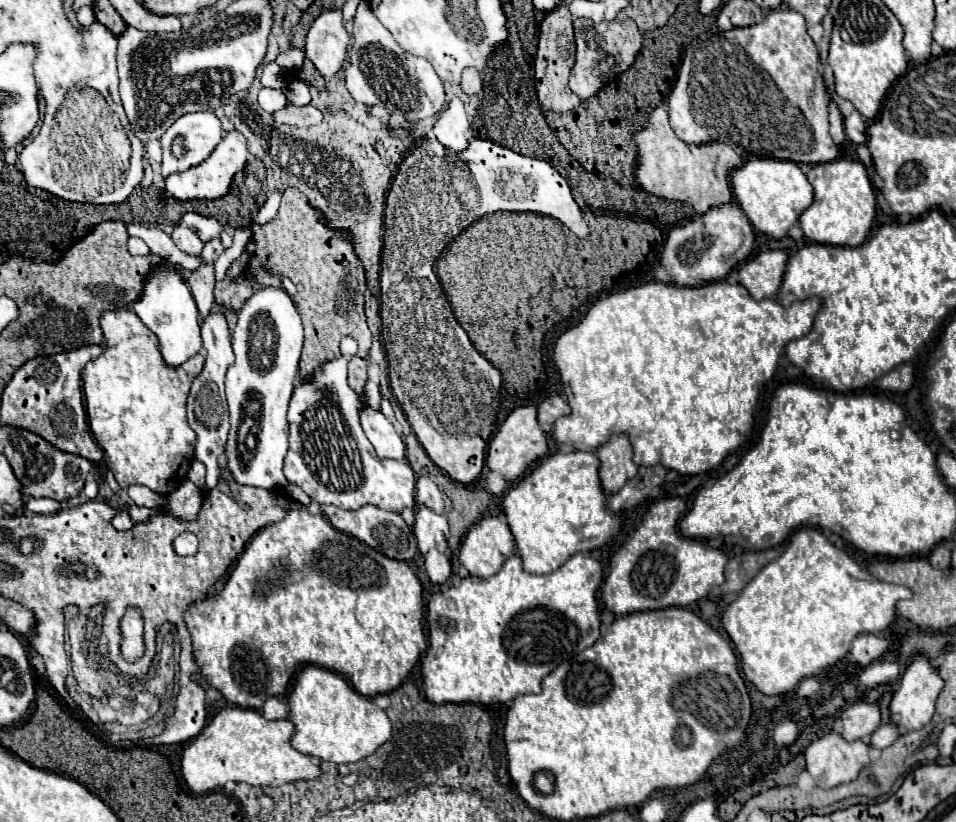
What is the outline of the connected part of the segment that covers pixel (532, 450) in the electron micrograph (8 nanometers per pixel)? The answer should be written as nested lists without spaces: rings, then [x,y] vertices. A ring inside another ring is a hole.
[[[533,405],[527,407],[519,407],[515,411],[509,413],[509,417],[505,419],[505,423],[499,427],[499,433],[495,433],[495,437],[489,443],[489,455],[487,455],[487,467],[491,471],[501,473],[509,483],[517,483],[523,473],[543,455],[547,455],[549,447],[547,447],[547,437],[541,431],[539,423],[537,423],[537,409]]]

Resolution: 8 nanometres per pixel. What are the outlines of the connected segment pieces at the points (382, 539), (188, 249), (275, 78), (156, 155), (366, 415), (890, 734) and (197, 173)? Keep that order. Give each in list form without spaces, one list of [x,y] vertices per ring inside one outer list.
[[[321,505],[321,509],[329,517],[329,521],[335,529],[357,537],[359,541],[367,543],[369,547],[373,547],[375,551],[379,551],[391,559],[411,561],[417,555],[417,541],[413,537],[413,531],[399,513],[387,513],[383,509],[375,509],[373,505],[365,505],[363,509],[357,509],[357,511],[345,511],[345,509],[337,509],[333,505]]]
[[[183,223],[175,225],[171,239],[175,241],[175,245],[187,253],[187,255],[199,255],[203,251],[203,243],[199,241],[199,237],[195,237],[195,231],[187,229]]]
[[[269,63],[263,67],[263,75],[261,75],[261,85],[269,87],[269,89],[281,89],[283,81],[281,81],[281,67],[277,63]]]
[[[150,140],[147,141],[147,145],[145,145],[145,151],[147,151],[147,159],[151,161],[151,163],[161,163],[162,160],[162,149],[160,142],[158,140]]]
[[[371,407],[363,409],[361,427],[367,439],[371,441],[379,459],[403,459],[405,457],[405,443],[383,413],[373,411]]]
[[[887,723],[887,725],[879,727],[879,729],[867,739],[867,745],[873,747],[873,749],[885,749],[885,747],[889,747],[897,737],[899,737],[899,729],[895,729],[895,725]]]
[[[229,131],[221,139],[217,149],[211,153],[211,157],[207,161],[203,161],[203,165],[197,165],[195,169],[189,169],[187,173],[175,173],[175,175],[167,177],[165,187],[163,187],[165,197],[187,201],[187,199],[219,199],[219,197],[227,195],[235,173],[245,169],[247,155],[249,155],[249,151],[247,151],[245,135],[241,135],[239,131]]]

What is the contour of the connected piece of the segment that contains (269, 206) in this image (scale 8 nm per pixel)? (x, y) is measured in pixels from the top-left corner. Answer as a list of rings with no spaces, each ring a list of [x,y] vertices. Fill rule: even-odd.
[[[273,191],[271,195],[269,195],[269,199],[267,199],[267,203],[259,209],[259,213],[253,217],[253,225],[257,225],[257,223],[267,223],[267,221],[271,221],[273,217],[275,217],[275,213],[277,213],[277,209],[279,209],[279,203],[281,203],[281,191]]]

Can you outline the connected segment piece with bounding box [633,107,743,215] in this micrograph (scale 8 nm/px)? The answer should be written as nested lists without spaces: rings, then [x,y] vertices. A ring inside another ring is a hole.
[[[657,107],[649,115],[647,127],[635,131],[633,137],[637,145],[637,163],[633,169],[633,179],[643,191],[671,201],[689,203],[699,215],[703,215],[709,207],[727,203],[731,199],[729,173],[737,169],[743,159],[729,145],[683,145],[683,141],[679,141],[675,133],[671,133],[665,107]]]

